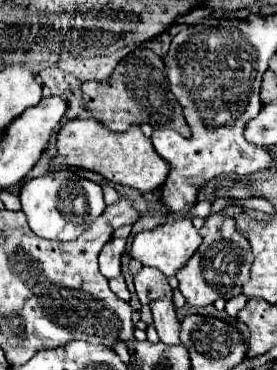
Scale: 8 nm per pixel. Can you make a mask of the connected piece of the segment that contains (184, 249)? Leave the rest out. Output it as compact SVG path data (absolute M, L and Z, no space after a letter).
M175 217L173 221L167 221L151 231L141 231L135 235L129 255L133 259L139 259L143 265L157 267L165 275L175 275L177 269L181 269L189 257L197 251L197 247L203 243L203 237L199 237L199 229L193 227L189 217Z

